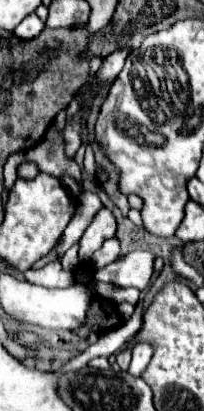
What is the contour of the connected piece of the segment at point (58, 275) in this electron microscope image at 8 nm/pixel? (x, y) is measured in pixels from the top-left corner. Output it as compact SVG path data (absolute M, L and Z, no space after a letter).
M59 260L51 262L41 270L27 270L23 272L23 276L27 282L33 282L37 286L47 286L47 288L65 288L73 284L73 274L63 272Z

